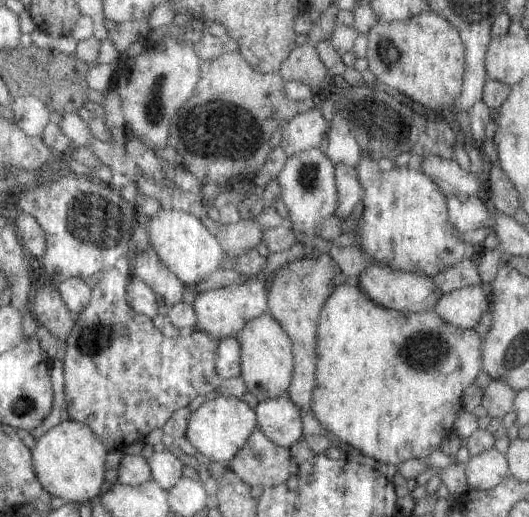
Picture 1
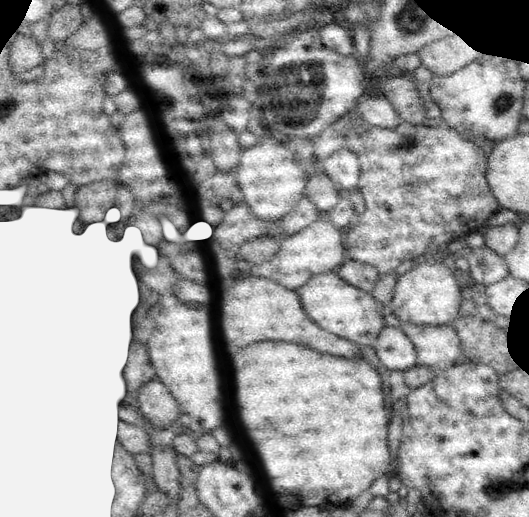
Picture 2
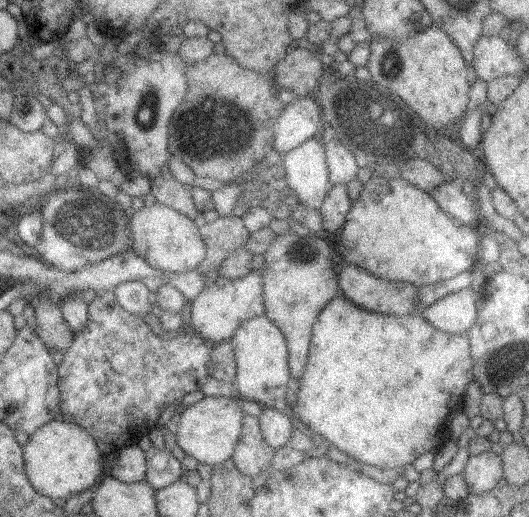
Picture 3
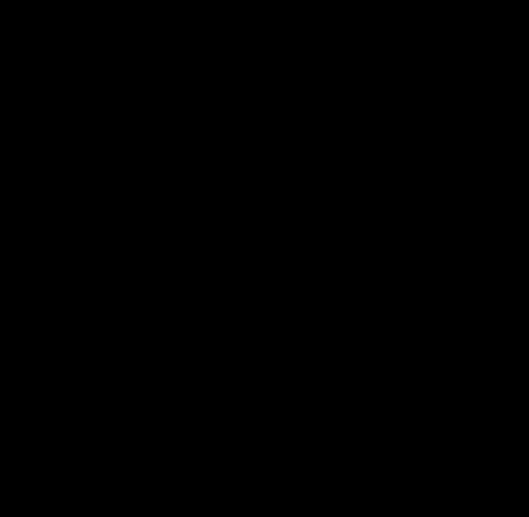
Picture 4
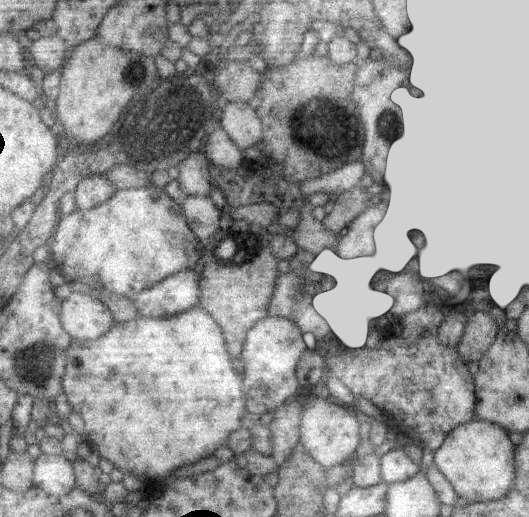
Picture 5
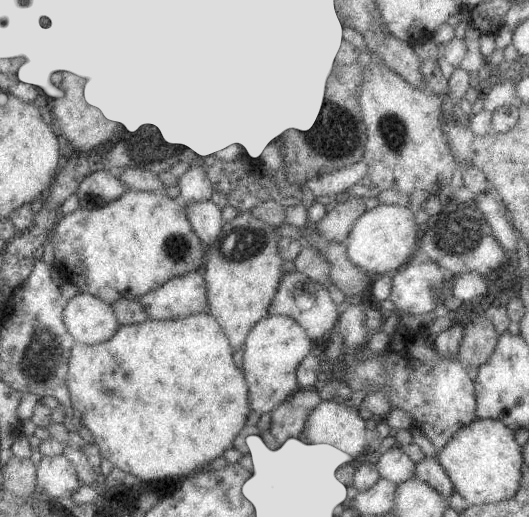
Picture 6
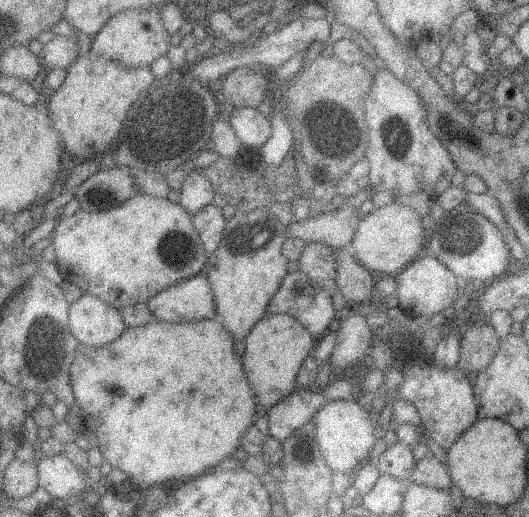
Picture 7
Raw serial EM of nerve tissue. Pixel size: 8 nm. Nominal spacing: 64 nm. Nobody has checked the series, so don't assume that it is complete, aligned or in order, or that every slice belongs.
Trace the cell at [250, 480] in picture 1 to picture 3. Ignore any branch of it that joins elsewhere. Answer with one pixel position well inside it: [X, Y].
[250, 456]

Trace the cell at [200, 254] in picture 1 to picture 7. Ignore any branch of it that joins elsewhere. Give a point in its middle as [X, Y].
[392, 237]

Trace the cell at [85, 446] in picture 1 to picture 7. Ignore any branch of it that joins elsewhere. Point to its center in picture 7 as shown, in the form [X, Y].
[488, 463]

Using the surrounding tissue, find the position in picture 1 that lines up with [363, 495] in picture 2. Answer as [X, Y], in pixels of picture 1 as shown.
[424, 459]

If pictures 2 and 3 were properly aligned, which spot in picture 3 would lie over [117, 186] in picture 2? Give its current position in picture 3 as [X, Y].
[281, 79]

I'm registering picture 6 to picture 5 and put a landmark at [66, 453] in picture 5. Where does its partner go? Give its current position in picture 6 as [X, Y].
[66, 453]

